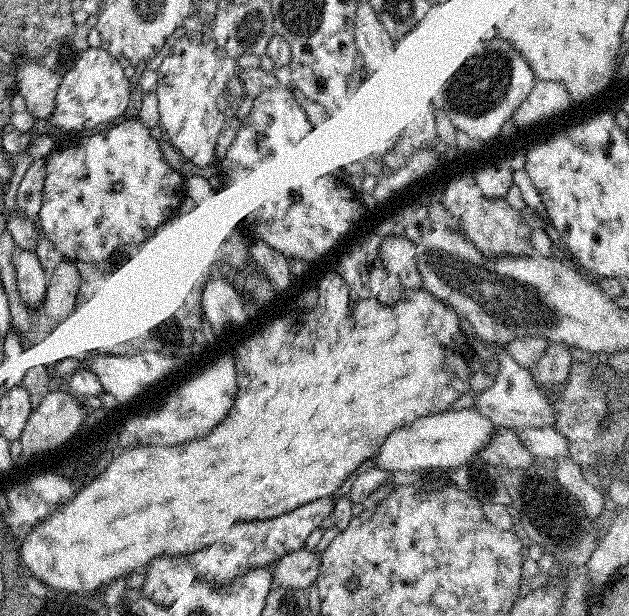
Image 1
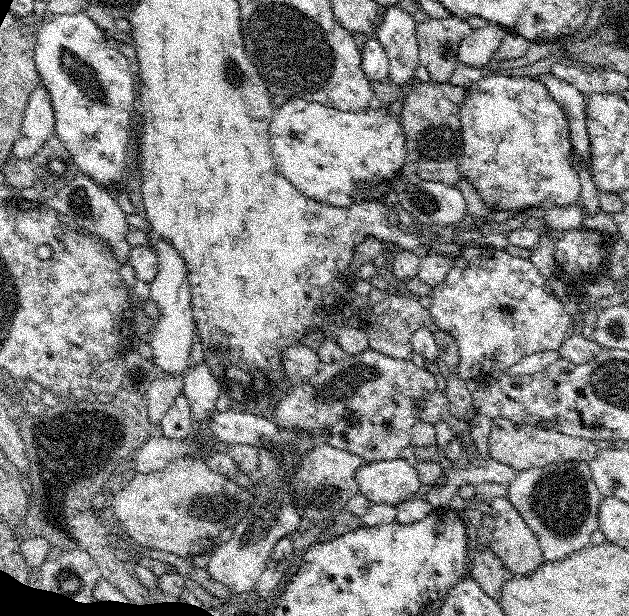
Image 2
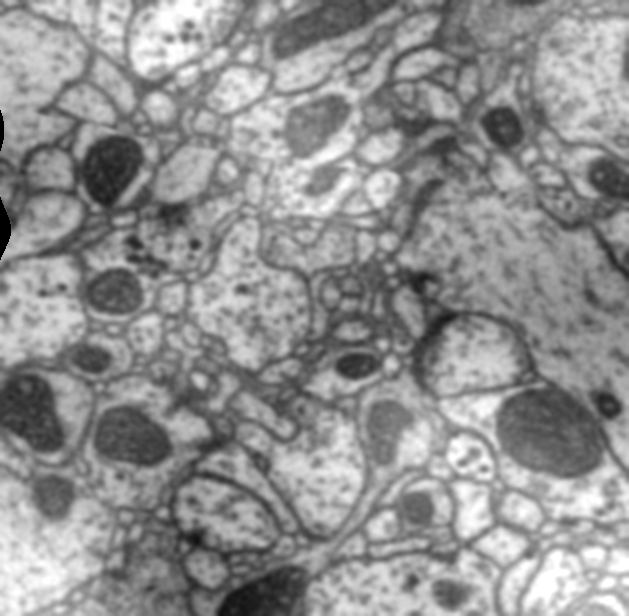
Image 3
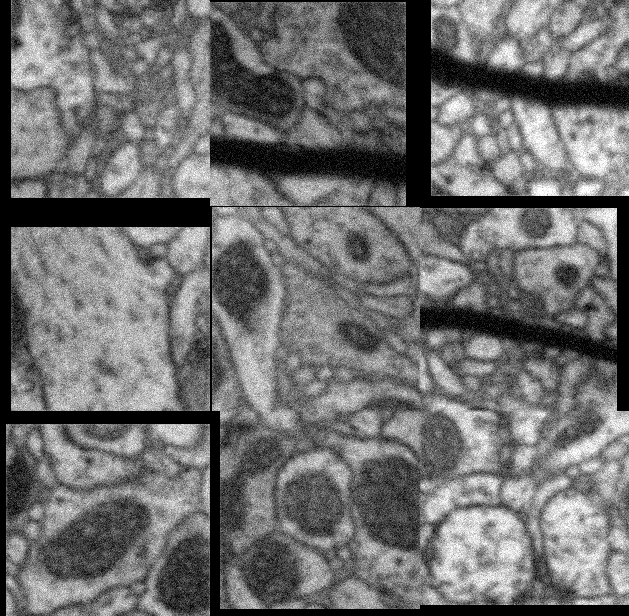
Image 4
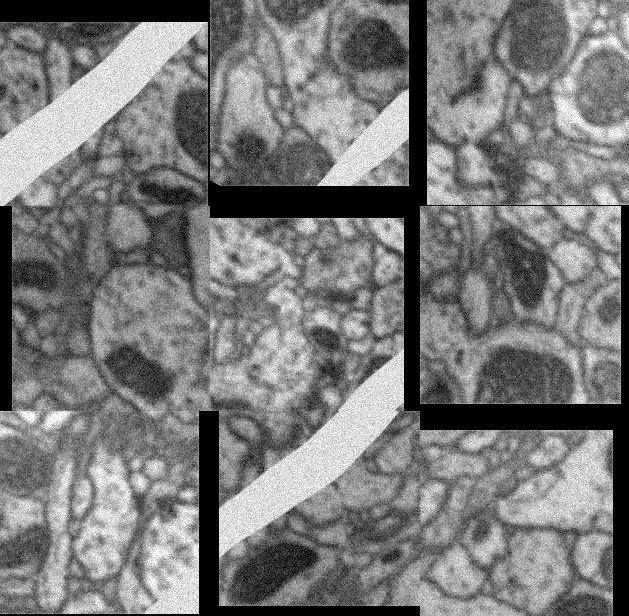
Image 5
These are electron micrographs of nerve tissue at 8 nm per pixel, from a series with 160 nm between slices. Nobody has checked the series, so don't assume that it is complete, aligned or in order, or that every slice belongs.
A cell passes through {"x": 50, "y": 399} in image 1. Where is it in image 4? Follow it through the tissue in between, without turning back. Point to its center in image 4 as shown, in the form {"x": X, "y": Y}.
{"x": 360, "y": 603}

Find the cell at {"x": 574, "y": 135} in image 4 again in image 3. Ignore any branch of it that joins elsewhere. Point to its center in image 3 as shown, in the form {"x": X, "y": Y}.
{"x": 335, "y": 250}

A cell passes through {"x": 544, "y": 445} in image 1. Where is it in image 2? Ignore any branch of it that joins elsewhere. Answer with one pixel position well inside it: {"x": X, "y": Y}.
{"x": 175, "y": 424}

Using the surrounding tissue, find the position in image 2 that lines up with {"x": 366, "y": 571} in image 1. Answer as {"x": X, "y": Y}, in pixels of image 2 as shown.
{"x": 64, "y": 249}

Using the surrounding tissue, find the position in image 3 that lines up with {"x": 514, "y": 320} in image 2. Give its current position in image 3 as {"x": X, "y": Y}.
{"x": 234, "y": 298}

